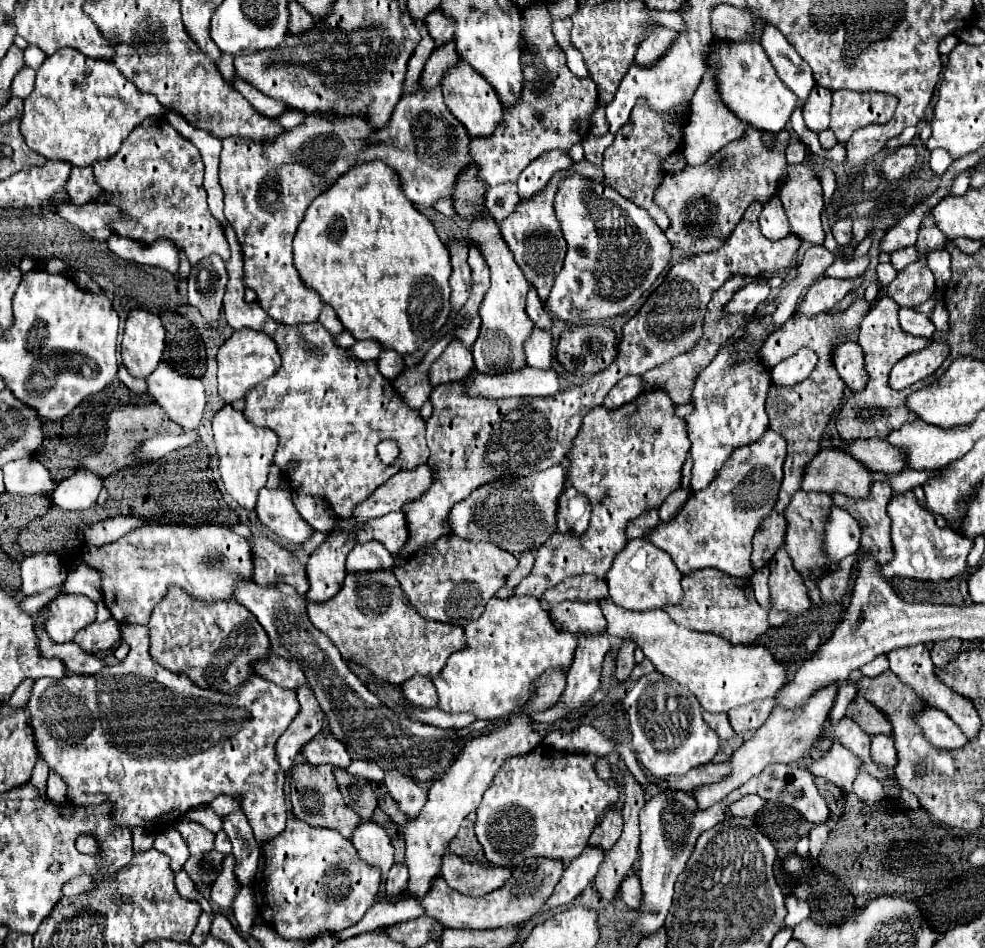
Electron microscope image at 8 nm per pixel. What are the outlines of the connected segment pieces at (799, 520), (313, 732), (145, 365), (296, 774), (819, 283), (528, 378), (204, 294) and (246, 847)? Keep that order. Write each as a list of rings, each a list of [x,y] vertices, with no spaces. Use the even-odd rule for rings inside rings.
[[[798,490],[788,504],[788,510],[786,510],[788,528],[786,528],[784,548],[794,560],[794,568],[802,576],[808,576],[808,570],[816,570],[816,568],[822,570],[826,566],[826,556],[822,554],[822,530],[824,530],[824,518],[830,506],[832,506],[830,494],[804,492],[804,490]]]
[[[308,684],[296,690],[300,700],[300,712],[292,720],[292,726],[278,738],[276,742],[276,758],[284,772],[288,772],[294,766],[296,754],[302,750],[306,742],[316,738],[322,728],[326,726],[324,712]]]
[[[134,308],[126,316],[122,362],[136,378],[146,378],[162,360],[166,330],[158,314]]]
[[[296,764],[290,772],[290,798],[292,798],[292,812],[296,818],[308,822],[310,826],[324,826],[340,832],[346,838],[352,838],[354,830],[360,826],[360,818],[344,804],[342,794],[338,792],[332,766],[310,766],[310,764]]]
[[[822,276],[820,280],[816,280],[810,288],[808,294],[802,298],[802,302],[798,304],[796,316],[816,316],[822,312],[828,312],[830,308],[834,308],[850,290],[856,290],[860,286],[860,280],[836,280],[836,278],[828,278]]]
[[[526,366],[524,370],[510,374],[472,374],[470,394],[482,394],[490,398],[508,398],[508,396],[530,396],[530,398],[550,398],[558,394],[560,380],[554,370],[538,370]]]
[[[216,254],[204,258],[190,270],[188,304],[200,310],[206,324],[214,324],[220,320],[226,282],[228,274],[224,262]]]
[[[232,812],[222,816],[224,822],[224,832],[228,834],[232,842],[232,854],[236,858],[236,878],[240,884],[250,886],[254,882],[256,874],[256,864],[258,864],[258,842],[254,840],[254,834],[250,830],[248,818],[242,812]]]

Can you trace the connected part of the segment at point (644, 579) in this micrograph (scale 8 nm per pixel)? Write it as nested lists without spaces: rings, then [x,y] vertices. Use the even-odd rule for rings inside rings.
[[[638,538],[630,540],[624,550],[614,558],[612,568],[606,574],[606,582],[610,588],[610,598],[616,606],[626,610],[656,610],[666,604],[678,604],[682,600],[680,586],[680,570],[674,566],[674,560],[664,550],[654,544]]]

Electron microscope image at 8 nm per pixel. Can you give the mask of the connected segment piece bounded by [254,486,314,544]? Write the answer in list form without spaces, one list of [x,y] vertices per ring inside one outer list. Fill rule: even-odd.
[[[264,486],[258,492],[258,502],[254,512],[266,528],[270,528],[278,538],[286,538],[288,542],[302,544],[314,532],[314,530],[308,530],[302,518],[298,518],[298,510],[294,510],[290,490],[284,490],[284,488],[268,490]]]

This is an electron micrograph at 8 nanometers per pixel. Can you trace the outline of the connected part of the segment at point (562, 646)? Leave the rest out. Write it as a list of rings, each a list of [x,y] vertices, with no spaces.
[[[494,596],[488,604],[484,614],[468,622],[464,626],[466,630],[466,640],[468,648],[460,650],[458,654],[452,654],[448,664],[438,676],[438,694],[440,694],[440,710],[444,712],[470,712],[478,720],[496,720],[502,718],[516,708],[520,708],[530,692],[530,684],[548,668],[554,666],[570,666],[574,660],[574,650],[576,650],[576,638],[574,634],[560,632],[554,628],[550,622],[548,614],[542,610],[540,602],[530,596],[510,596],[506,600]]]

